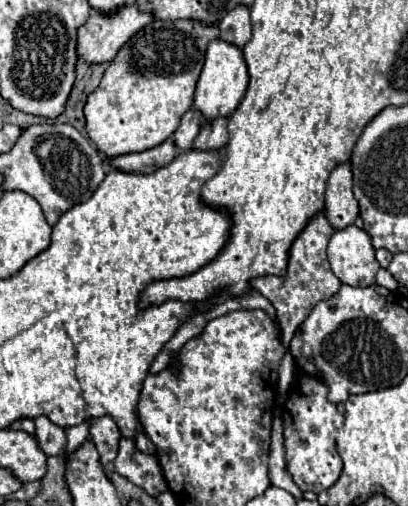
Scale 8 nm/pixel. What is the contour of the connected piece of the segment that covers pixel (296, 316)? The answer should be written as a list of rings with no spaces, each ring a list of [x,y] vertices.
[[[324,212],[316,214],[308,222],[308,226],[300,232],[300,236],[294,240],[294,244],[290,248],[288,274],[284,278],[264,276],[264,278],[252,280],[252,288],[258,290],[260,294],[264,294],[268,300],[272,300],[272,304],[276,308],[276,314],[278,314],[278,322],[284,328],[284,340],[282,342],[285,347],[285,354],[278,372],[278,387],[281,393],[290,388],[296,375],[294,358],[289,350],[296,328],[302,324],[302,320],[306,320],[306,316],[312,312],[312,308],[318,302],[328,300],[330,296],[334,296],[338,292],[338,286],[340,286],[340,282],[334,276],[334,272],[330,270],[330,264],[328,264],[328,258],[326,258],[326,246],[328,246],[328,240],[330,240],[332,232],[334,230],[328,224],[328,220],[324,218]]]

